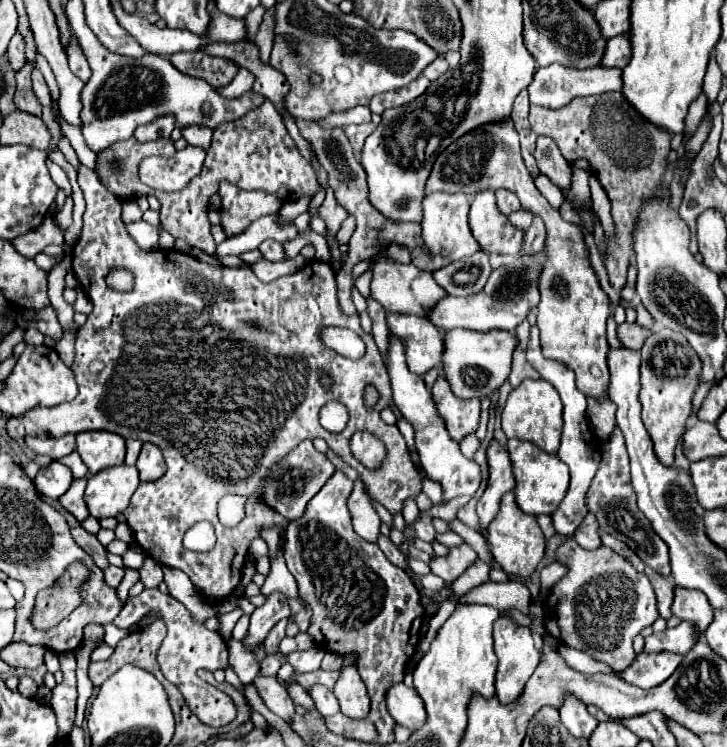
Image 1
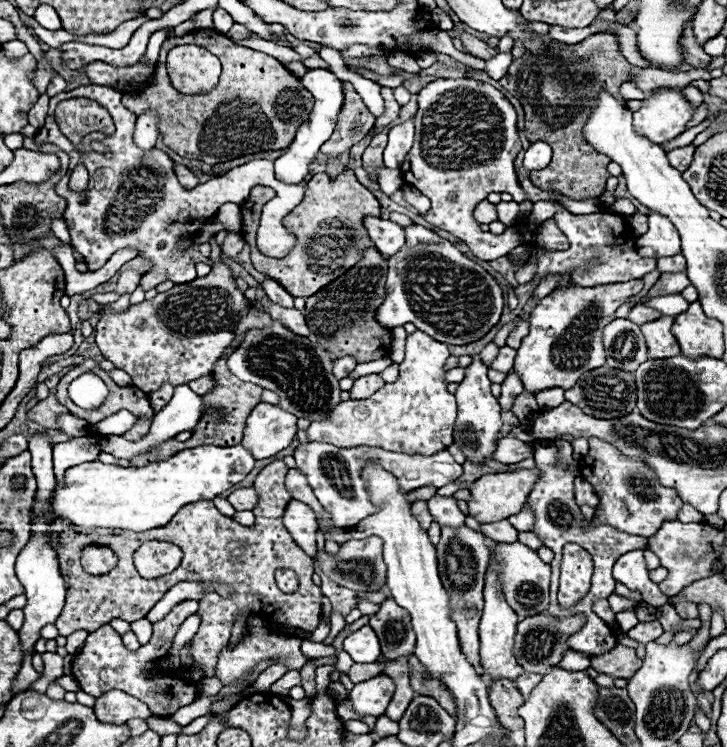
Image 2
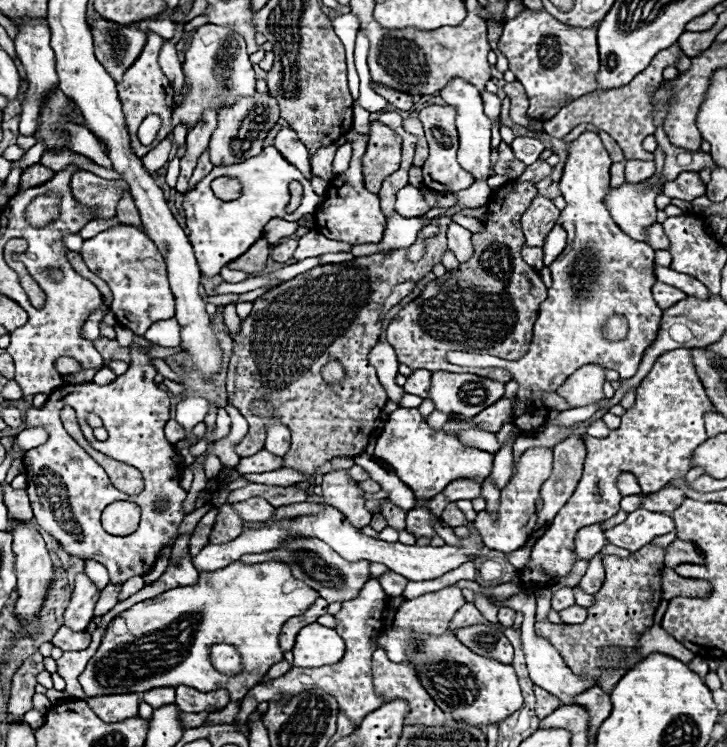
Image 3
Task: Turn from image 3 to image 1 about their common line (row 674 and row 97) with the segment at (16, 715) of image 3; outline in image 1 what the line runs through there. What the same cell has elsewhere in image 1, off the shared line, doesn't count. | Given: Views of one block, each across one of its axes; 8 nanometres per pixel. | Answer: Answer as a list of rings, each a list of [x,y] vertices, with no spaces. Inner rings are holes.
[[[26,64],[26,66],[16,74],[18,88],[16,88],[16,94],[14,94],[14,104],[16,104],[16,110],[22,110],[22,112],[28,112],[28,114],[40,116],[40,102],[36,100],[36,96],[34,96],[34,92],[32,92],[30,74],[32,74],[32,66],[30,66],[30,64]]]

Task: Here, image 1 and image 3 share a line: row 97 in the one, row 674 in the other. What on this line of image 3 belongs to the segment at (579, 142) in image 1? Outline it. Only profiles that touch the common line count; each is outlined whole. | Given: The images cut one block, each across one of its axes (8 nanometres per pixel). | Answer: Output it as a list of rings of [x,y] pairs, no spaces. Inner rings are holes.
[[[642,546],[628,558],[604,556],[606,580],[602,588],[594,594],[594,604],[588,610],[584,624],[552,624],[548,620],[536,622],[536,634],[548,642],[556,642],[562,658],[576,674],[590,674],[598,678],[598,684],[610,692],[616,682],[634,666],[640,656],[634,652],[640,634],[652,626],[652,610],[658,608],[661,597],[660,570],[664,568],[664,548]],[[654,602],[654,608],[652,608]],[[576,642],[576,644],[570,644]]]

